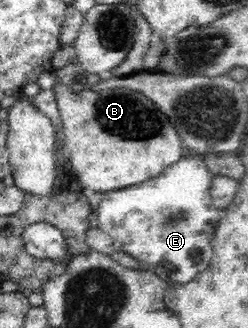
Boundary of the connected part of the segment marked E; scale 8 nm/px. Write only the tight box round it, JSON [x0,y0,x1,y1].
[96,153,224,284]

